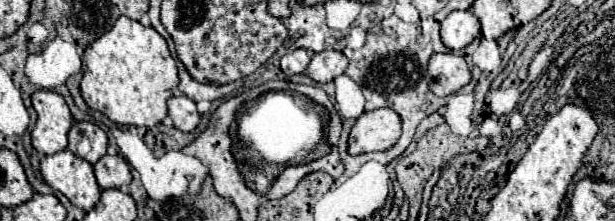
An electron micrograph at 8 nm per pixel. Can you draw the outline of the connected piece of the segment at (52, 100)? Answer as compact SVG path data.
M37 90L31 96L37 122L31 132L31 144L39 154L55 154L67 148L67 132L73 124L71 112L57 92Z

